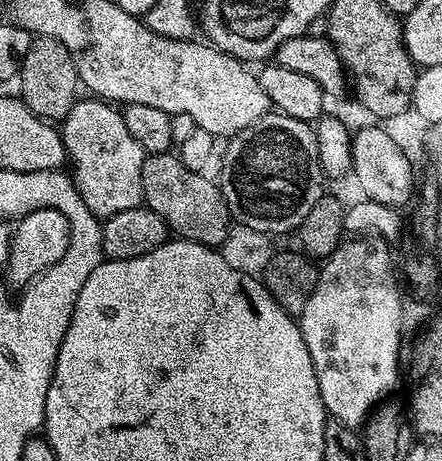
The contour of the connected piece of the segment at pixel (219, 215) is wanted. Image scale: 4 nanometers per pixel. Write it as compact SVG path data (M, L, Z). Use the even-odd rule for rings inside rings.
M175 153L147 155L141 168L143 203L162 219L177 237L199 242L211 248L221 247L231 221L230 209L222 195L219 183L205 178L205 173L189 170Z

